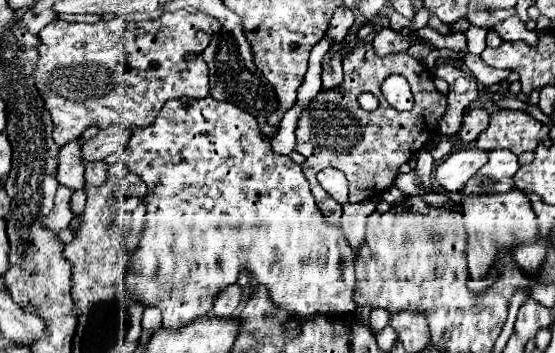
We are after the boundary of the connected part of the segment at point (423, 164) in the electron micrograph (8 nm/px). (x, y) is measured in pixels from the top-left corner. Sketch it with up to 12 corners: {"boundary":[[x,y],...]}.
{"boundary":[[423,150],[409,174],[399,174],[395,186],[405,196],[431,192],[433,156]]}

